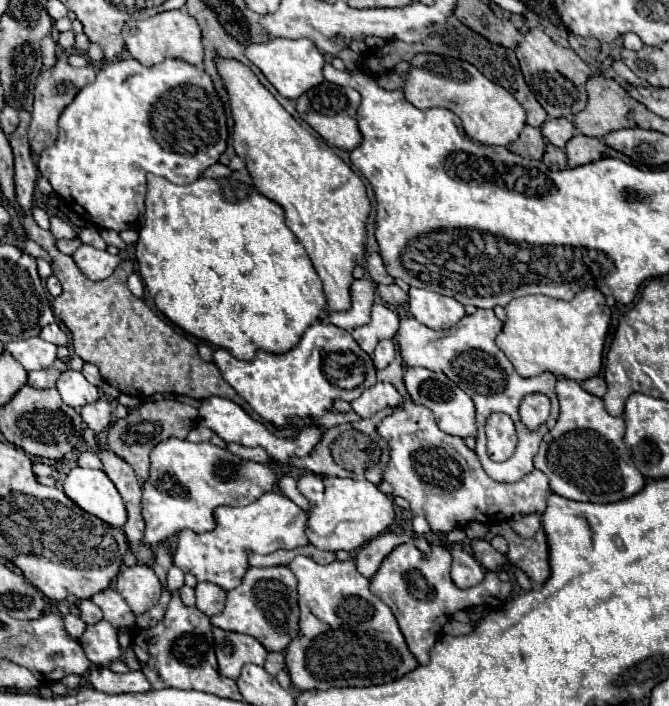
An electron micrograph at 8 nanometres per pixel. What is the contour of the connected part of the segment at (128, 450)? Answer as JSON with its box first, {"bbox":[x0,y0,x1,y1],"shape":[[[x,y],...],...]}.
{"bbox":[106,400,198,480],"shape":[[[162,400],[162,402],[144,402],[138,408],[130,410],[126,418],[116,420],[108,434],[106,442],[112,452],[116,452],[120,458],[124,458],[136,472],[140,480],[146,480],[150,476],[150,452],[154,446],[158,446],[162,440],[168,440],[170,436],[184,440],[190,432],[190,428],[198,422],[198,410],[190,404],[178,402],[178,400]]]}

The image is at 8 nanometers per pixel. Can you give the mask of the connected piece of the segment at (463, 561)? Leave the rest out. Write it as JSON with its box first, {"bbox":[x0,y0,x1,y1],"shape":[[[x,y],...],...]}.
{"bbox":[452,548,484,588],"shape":[[[452,548],[452,580],[460,588],[478,586],[484,580],[484,568],[478,560],[462,548]]]}

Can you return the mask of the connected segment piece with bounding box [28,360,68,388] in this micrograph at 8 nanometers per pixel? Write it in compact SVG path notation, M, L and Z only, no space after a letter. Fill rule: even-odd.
M56 360L50 368L46 370L38 370L38 372L30 372L28 374L28 384L34 386L34 388L52 388L58 380L58 376L66 370L66 362L62 360Z

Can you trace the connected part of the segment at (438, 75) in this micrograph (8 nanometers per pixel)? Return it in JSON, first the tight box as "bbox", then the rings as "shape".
{"bbox":[404,54,526,146],"shape":[[[418,54],[410,64],[412,68],[404,82],[406,100],[420,110],[434,106],[452,110],[456,116],[460,116],[464,132],[470,138],[482,144],[508,146],[520,136],[520,130],[526,126],[526,112],[518,100],[500,84],[490,82],[472,64],[464,60],[442,58],[436,54]]]}

